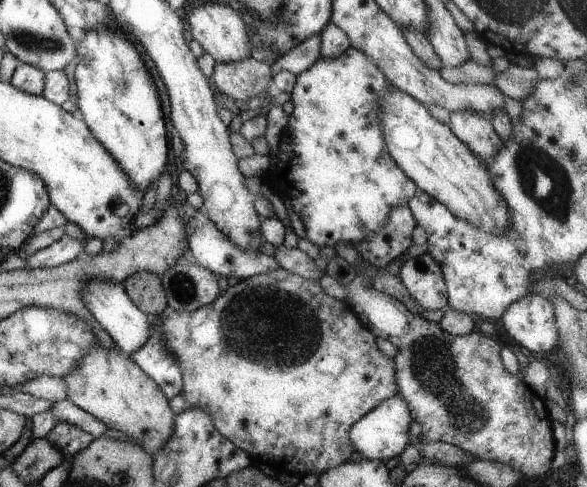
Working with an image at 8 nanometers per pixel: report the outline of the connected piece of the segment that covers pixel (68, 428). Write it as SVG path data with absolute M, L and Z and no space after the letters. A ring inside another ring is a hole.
M58 423L45 438L68 459L84 450L95 439L80 427L68 423Z

